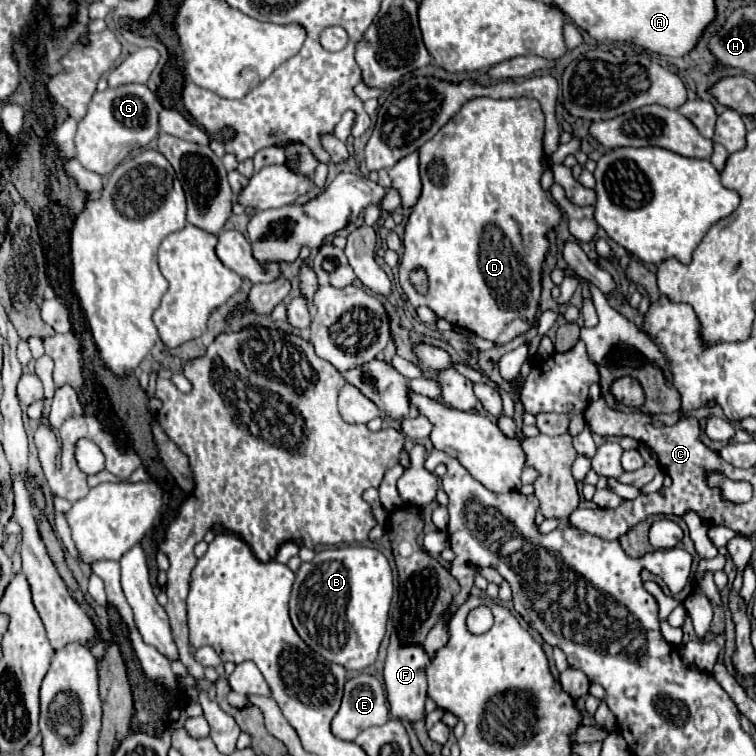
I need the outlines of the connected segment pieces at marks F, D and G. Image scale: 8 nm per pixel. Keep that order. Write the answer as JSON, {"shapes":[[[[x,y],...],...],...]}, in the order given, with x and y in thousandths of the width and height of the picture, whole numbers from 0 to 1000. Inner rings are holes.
{"shapes":[[[[524,836],[516,841],[513,868],[508,878],[508,907],[516,931],[516,944],[524,950],[534,950],[537,955],[550,955],[563,947],[561,926],[563,926],[563,884],[569,878],[561,857],[529,857],[529,847],[524,847]]],[[[627,130],[624,135],[614,138],[614,143],[593,161],[582,169],[582,175],[566,185],[558,196],[556,196],[556,233],[558,233],[558,257],[553,262],[553,267],[548,270],[542,288],[537,294],[537,307],[532,315],[534,323],[534,339],[529,344],[529,357],[526,357],[526,368],[529,368],[529,378],[534,381],[540,399],[550,407],[556,402],[569,405],[582,421],[593,423],[601,431],[608,431],[614,437],[627,439],[630,444],[653,452],[653,458],[667,458],[675,450],[680,450],[683,444],[693,442],[696,437],[704,434],[706,423],[709,423],[709,413],[712,413],[712,399],[714,399],[714,386],[717,386],[717,349],[720,341],[728,331],[728,320],[725,320],[725,307],[730,302],[735,302],[743,291],[743,280],[735,270],[728,267],[728,262],[720,257],[717,246],[714,246],[714,235],[720,228],[717,212],[720,212],[720,196],[717,196],[717,180],[720,180],[720,151],[714,146],[712,132],[701,132],[701,130],[688,130],[688,132],[651,132],[651,130]],[[548,354],[561,354],[566,360],[566,370],[569,370],[569,384],[563,392],[550,389],[548,378],[540,370],[542,357]]],[[[167,111],[159,116],[140,116],[138,122],[127,122],[114,153],[103,161],[103,175],[101,175],[101,209],[103,214],[132,230],[140,233],[146,230],[169,204],[175,204],[177,198],[185,196],[196,196],[196,190],[209,180],[209,143],[206,143],[206,130],[204,124],[190,114],[190,111]]]]}

